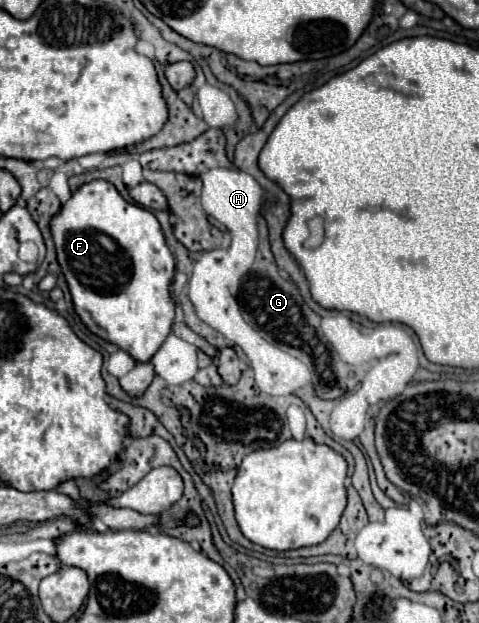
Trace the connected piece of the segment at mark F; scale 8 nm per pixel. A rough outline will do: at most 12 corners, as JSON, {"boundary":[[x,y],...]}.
{"boundary":[[110,182],[52,220],[76,314],[148,362],[176,262],[156,216]]}

